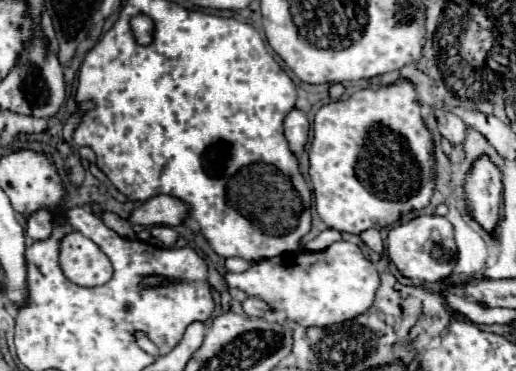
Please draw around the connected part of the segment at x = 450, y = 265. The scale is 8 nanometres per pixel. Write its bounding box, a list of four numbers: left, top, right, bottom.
[388,215,456,283]

